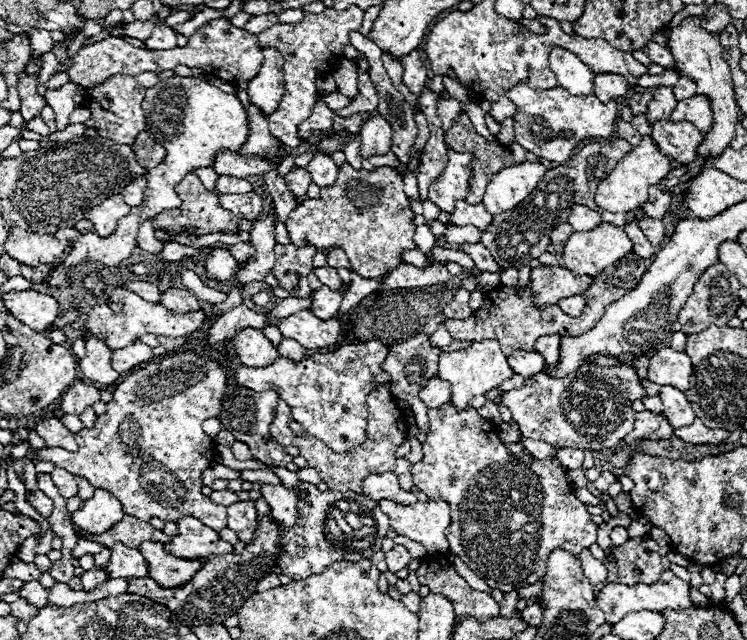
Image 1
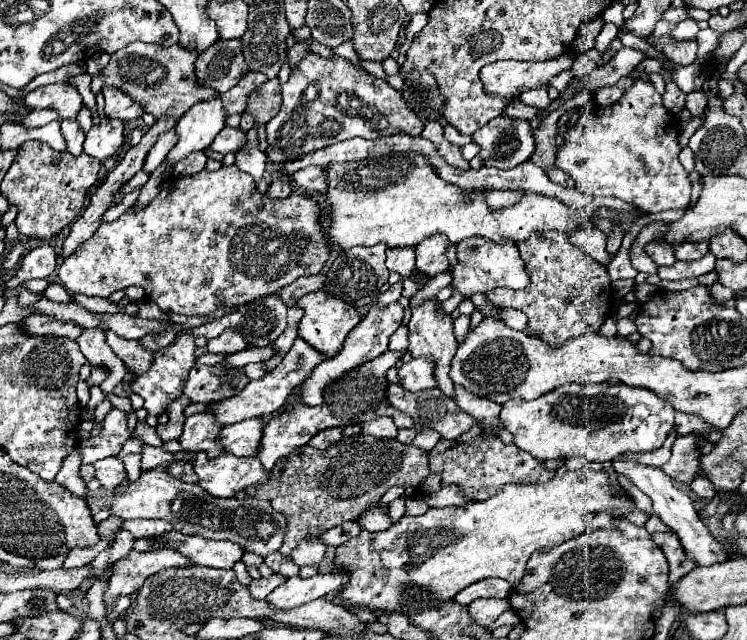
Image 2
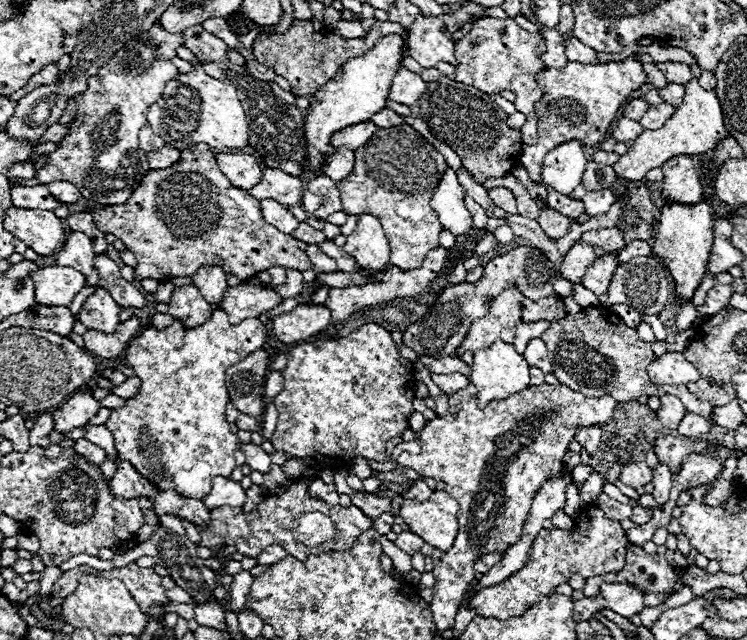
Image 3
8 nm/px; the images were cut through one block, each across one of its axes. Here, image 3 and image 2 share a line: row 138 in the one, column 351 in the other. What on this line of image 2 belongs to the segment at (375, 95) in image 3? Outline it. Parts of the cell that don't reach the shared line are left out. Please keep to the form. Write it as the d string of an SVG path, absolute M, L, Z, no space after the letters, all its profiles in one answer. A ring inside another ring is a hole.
M316 290L316 292L302 296L298 300L298 306L304 310L304 316L298 322L298 336L302 340L306 340L312 348L316 348L318 352L326 354L328 358L342 350L342 344L344 344L348 332L360 322L360 314L356 312L354 306L342 302L340 298L330 296L324 290Z

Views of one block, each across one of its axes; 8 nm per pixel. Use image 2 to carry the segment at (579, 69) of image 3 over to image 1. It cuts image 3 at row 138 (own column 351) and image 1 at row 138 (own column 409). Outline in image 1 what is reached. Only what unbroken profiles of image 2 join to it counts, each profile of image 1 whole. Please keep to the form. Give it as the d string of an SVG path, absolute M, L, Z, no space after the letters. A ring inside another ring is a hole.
M516 84L514 88L508 90L508 98L512 98L512 102L518 106L518 114L514 114L514 134L516 134L516 142L526 148L528 152L550 160L550 162L558 162L564 164L566 160L570 160L572 150L576 148L576 144L584 138L610 138L614 132L614 120L618 116L618 102L610 100L608 104L600 102L596 94L588 94L588 96L572 96L566 88L556 86L550 90L532 90L526 84Z

